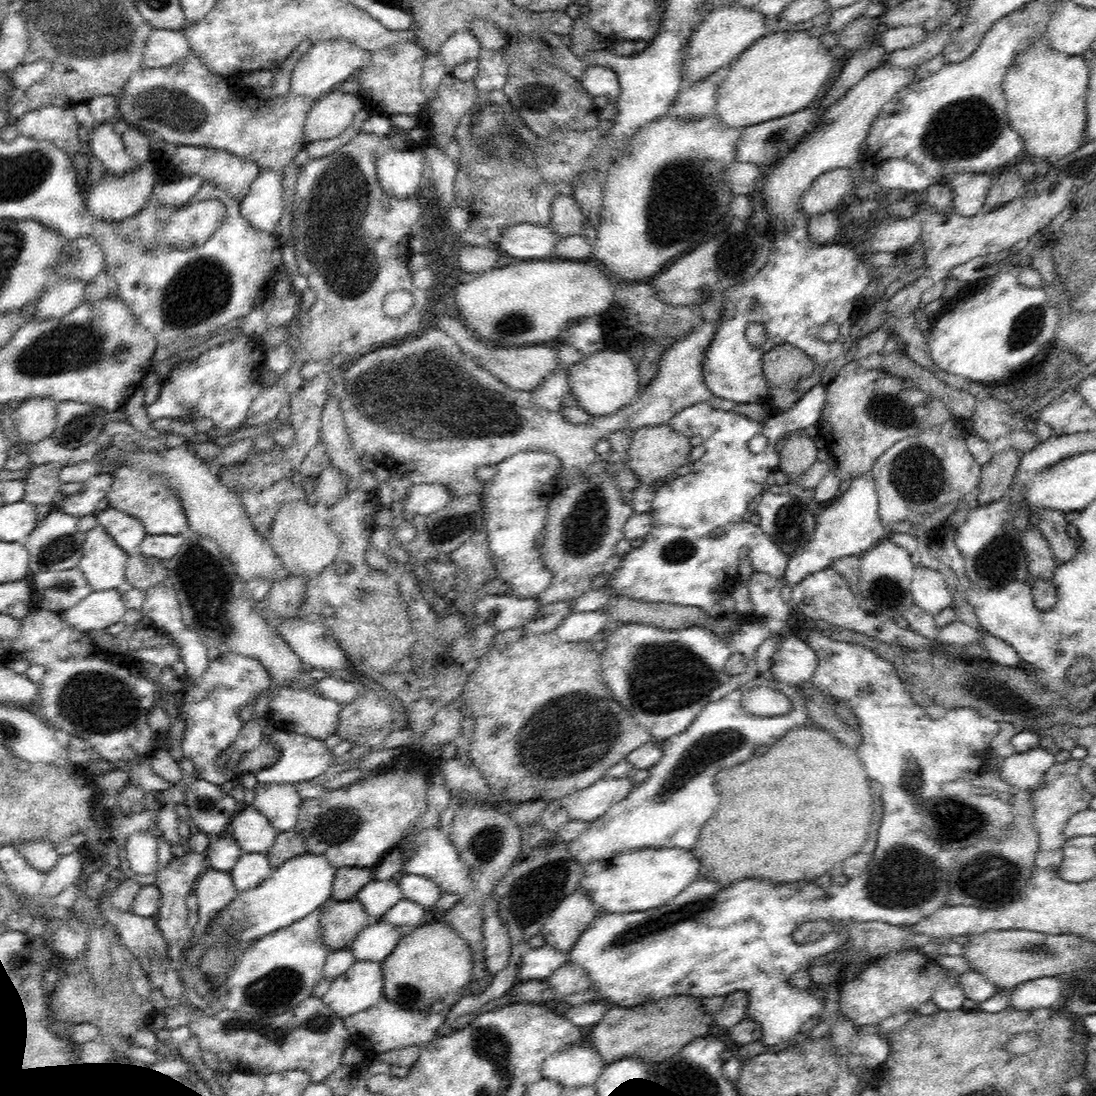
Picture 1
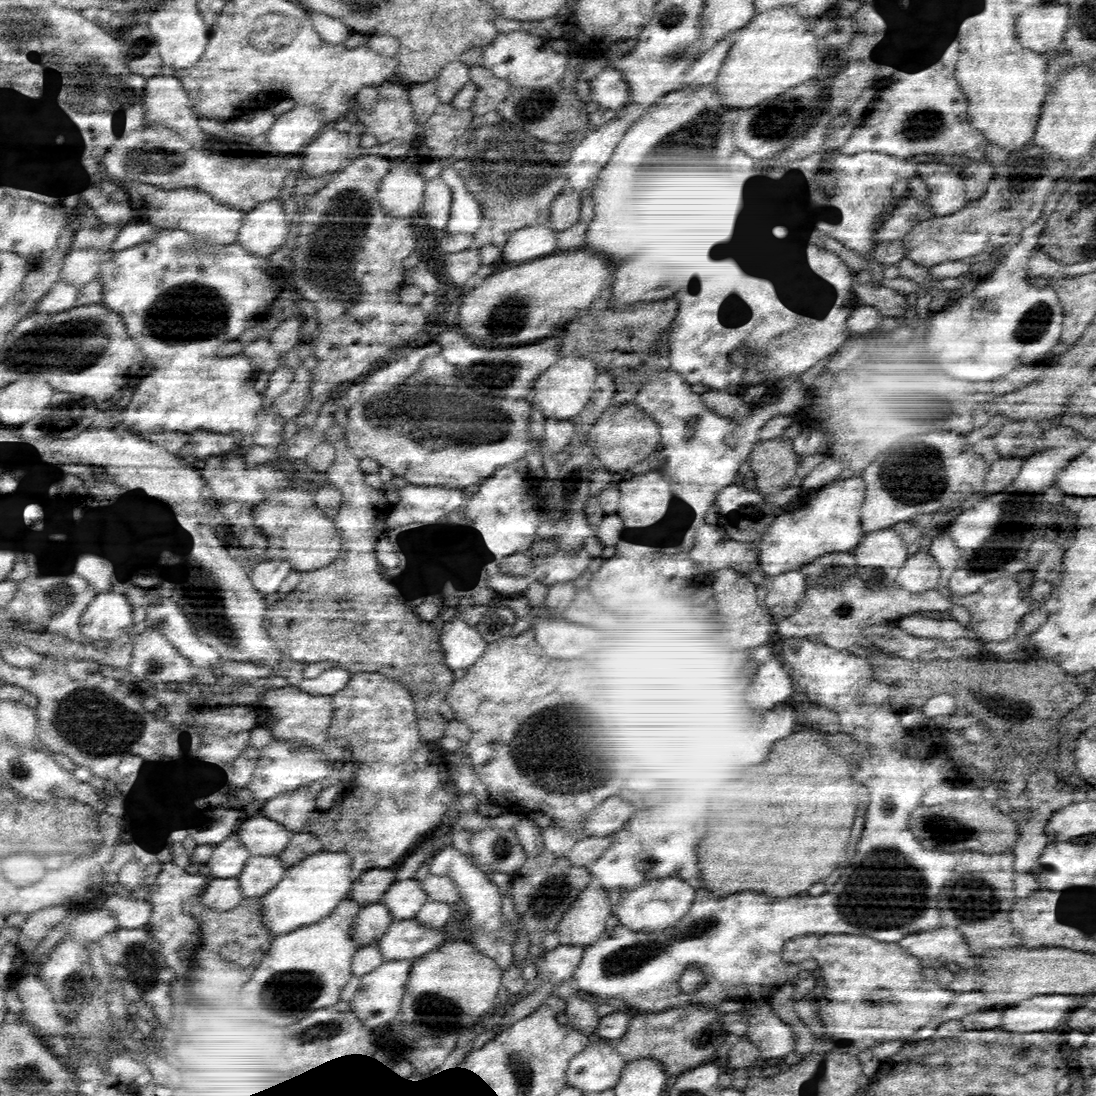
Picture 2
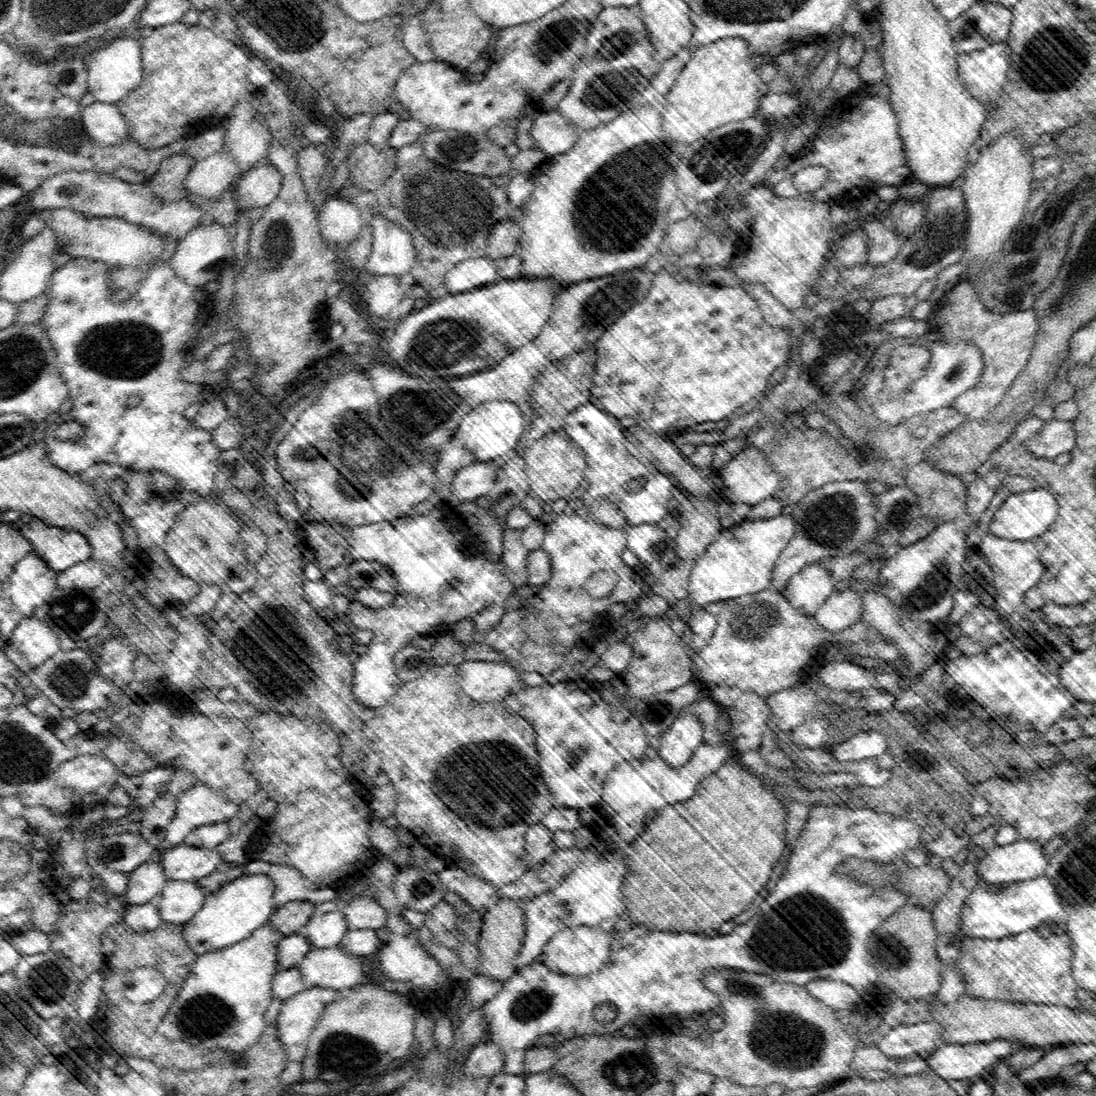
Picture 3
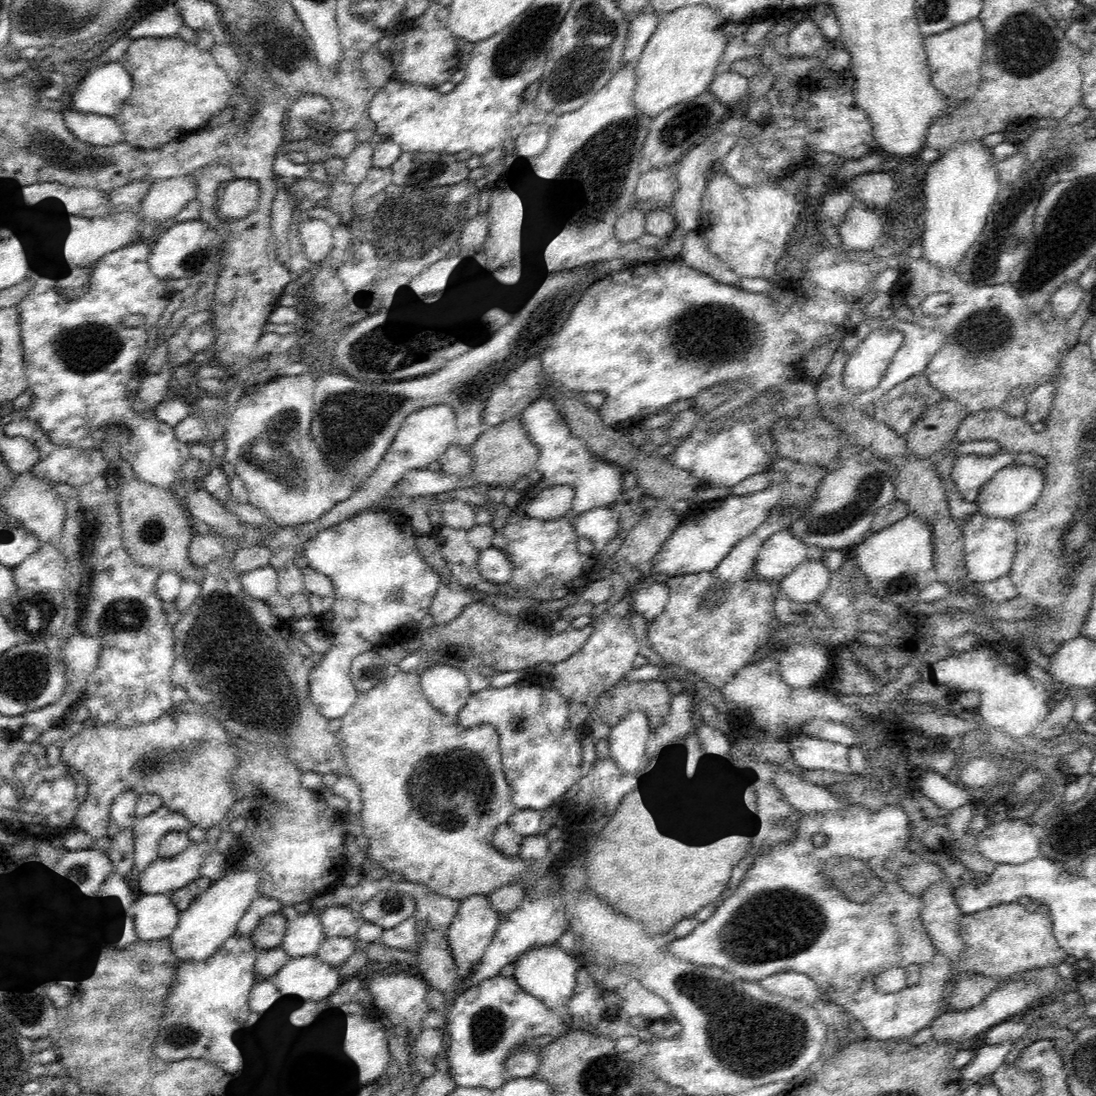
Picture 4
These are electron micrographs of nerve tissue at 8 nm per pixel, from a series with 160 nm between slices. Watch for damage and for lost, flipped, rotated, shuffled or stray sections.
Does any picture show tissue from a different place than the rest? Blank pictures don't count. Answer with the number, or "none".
none

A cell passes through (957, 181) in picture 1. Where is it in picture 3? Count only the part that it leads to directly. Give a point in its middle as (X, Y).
(883, 244)

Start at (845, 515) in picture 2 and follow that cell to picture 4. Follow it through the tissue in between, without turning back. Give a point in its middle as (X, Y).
(710, 530)

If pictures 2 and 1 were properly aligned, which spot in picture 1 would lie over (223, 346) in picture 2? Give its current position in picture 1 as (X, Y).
(229, 339)

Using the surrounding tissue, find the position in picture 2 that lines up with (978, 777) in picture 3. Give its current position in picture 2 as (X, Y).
(1058, 733)

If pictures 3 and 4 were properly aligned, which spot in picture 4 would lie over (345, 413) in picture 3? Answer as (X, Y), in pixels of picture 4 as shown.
(287, 410)

